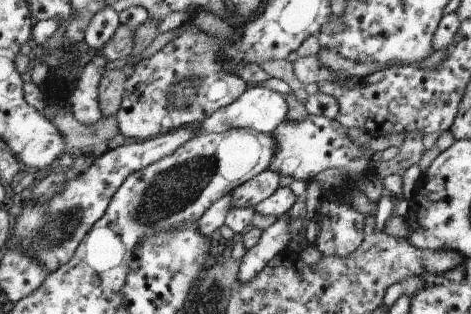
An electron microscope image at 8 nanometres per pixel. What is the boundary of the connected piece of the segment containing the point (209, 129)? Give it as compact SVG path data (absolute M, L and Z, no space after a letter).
M248 86L247 91L227 107L207 117L201 123L201 131L207 133L223 133L233 128L249 128L261 133L273 133L287 119L289 103L285 95L269 89L269 87Z

